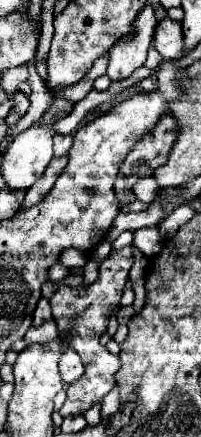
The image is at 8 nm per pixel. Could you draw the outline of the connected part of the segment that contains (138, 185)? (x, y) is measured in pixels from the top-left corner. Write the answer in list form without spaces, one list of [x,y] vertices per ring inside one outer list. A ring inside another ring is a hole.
[[[149,176],[149,178],[139,178],[139,182],[135,182],[135,186],[133,186],[133,192],[135,192],[137,200],[141,200],[141,202],[145,202],[145,204],[151,204],[151,202],[153,202],[157,190],[159,190],[159,188],[157,188],[157,182],[155,182],[153,176]]]

